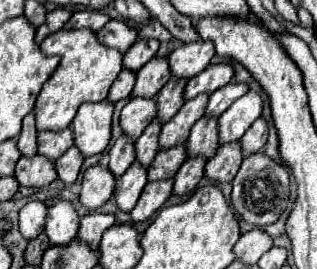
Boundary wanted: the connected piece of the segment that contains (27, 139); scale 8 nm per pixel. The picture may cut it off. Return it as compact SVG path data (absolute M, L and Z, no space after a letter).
M29 113L23 119L23 129L21 129L17 147L23 157L33 157L37 153L37 131L35 131L35 115L33 113Z

